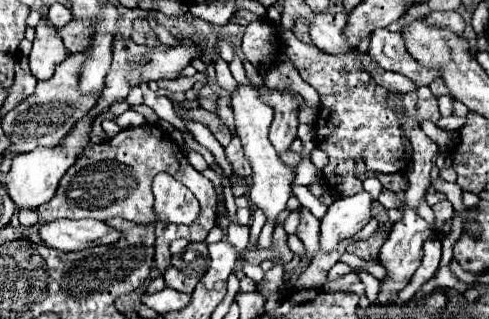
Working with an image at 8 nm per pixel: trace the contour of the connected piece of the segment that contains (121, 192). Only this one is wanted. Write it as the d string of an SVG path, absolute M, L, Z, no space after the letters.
M144 124L138 128L126 128L120 134L116 134L112 140L102 144L88 144L82 158L74 162L74 166L62 176L58 190L54 198L42 206L38 206L38 214L42 220L54 220L54 218L94 218L94 220L108 220L108 218L124 218L136 224L150 224L156 222L154 210L152 210L152 178L158 172L168 172L176 180L180 180L184 186L192 190L194 196L200 198L200 220L190 226L178 226L178 224L162 224L158 222L156 234L158 234L158 250L156 250L156 268L164 272L170 266L170 252L168 246L176 238L184 238L188 242L206 240L210 228L216 226L216 192L208 178L198 174L198 170L192 168L192 164L182 154L180 146L174 144L156 124Z

